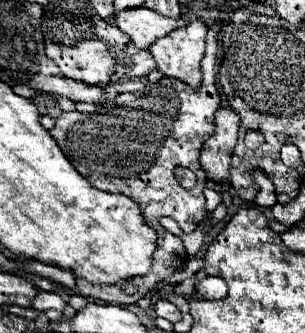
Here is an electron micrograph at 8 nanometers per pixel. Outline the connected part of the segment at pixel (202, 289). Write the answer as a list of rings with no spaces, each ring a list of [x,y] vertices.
[[[206,276],[204,280],[200,280],[196,284],[196,290],[198,290],[198,296],[204,296],[208,300],[218,300],[218,298],[224,298],[226,296],[228,286],[218,276]]]

